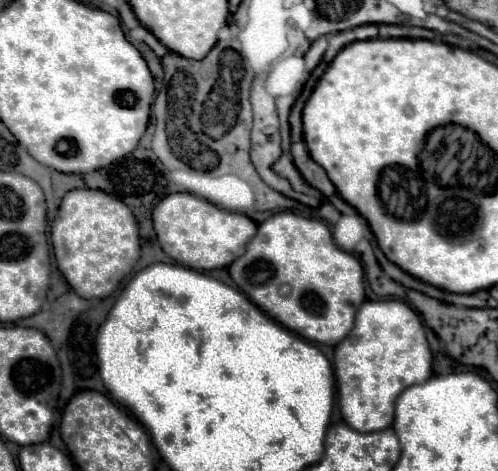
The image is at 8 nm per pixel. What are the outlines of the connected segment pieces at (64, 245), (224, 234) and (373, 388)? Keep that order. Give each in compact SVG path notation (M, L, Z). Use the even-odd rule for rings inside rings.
M91 188L63 196L51 224L51 242L59 270L81 298L107 298L139 260L139 228L133 212L117 198Z
M169 194L153 208L153 228L163 252L193 270L215 270L231 264L257 232L257 224L245 214L227 212L193 194Z
M367 300L359 308L349 336L335 348L339 410L345 422L357 432L389 428L397 396L405 388L431 378L431 360L423 324L409 304L401 300Z

